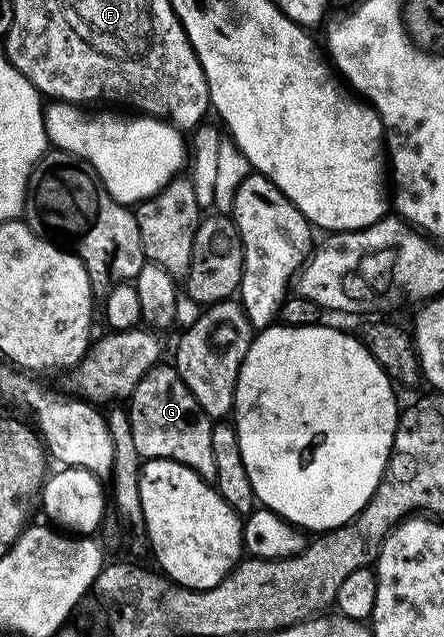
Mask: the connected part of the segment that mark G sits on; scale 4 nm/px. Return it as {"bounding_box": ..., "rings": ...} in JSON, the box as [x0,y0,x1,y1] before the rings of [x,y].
{"bounding_box":[126,362,215,482],"rings":[[[161,362],[134,386],[126,401],[128,432],[132,435],[132,448],[144,460],[173,460],[194,470],[209,482],[215,481],[214,449],[210,443],[213,417],[207,416],[205,405],[190,394],[186,382],[171,363]]]}

